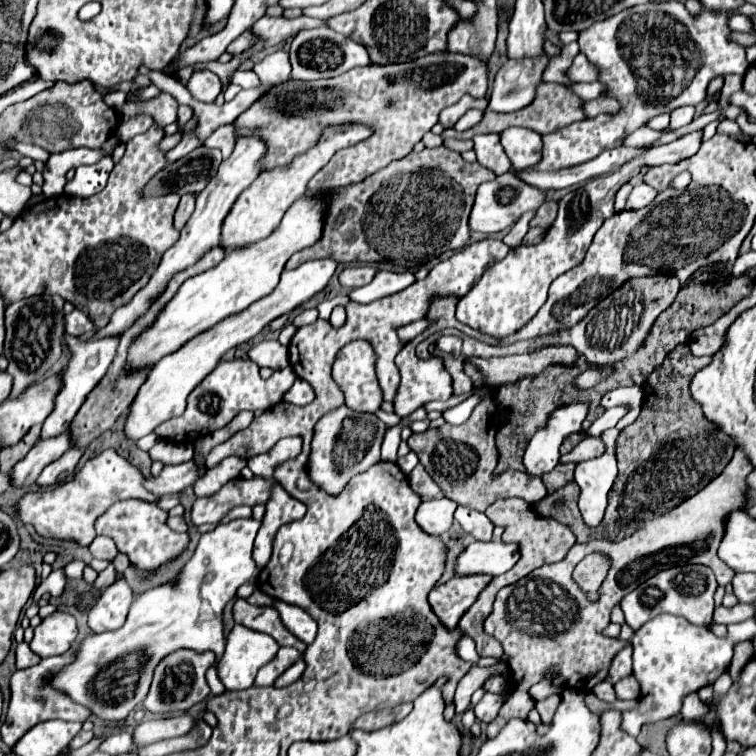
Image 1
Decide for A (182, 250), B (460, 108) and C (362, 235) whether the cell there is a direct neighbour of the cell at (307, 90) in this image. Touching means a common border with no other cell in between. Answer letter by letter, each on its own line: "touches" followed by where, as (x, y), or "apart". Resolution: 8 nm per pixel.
A: touches (264, 145)
B: touches (457, 102)
C: touches (366, 176)

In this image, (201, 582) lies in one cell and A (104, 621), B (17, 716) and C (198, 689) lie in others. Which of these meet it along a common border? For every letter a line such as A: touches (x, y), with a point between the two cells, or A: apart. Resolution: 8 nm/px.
A: touches (121, 625)
B: touches (65, 692)
C: touches (192, 651)

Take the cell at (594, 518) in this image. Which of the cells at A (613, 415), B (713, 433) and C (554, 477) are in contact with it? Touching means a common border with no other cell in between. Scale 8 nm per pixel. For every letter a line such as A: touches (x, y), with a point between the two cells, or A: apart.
A: touches (607, 429)
B: touches (611, 487)
C: touches (573, 471)

